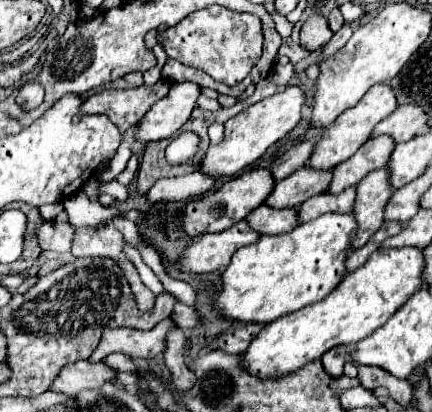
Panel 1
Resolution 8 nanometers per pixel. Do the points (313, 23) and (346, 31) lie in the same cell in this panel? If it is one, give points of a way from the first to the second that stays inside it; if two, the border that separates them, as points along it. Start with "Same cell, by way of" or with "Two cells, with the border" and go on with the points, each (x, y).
Two cells, with the border (322, 48), (331, 40), (331, 38), (333, 37), (333, 33)

